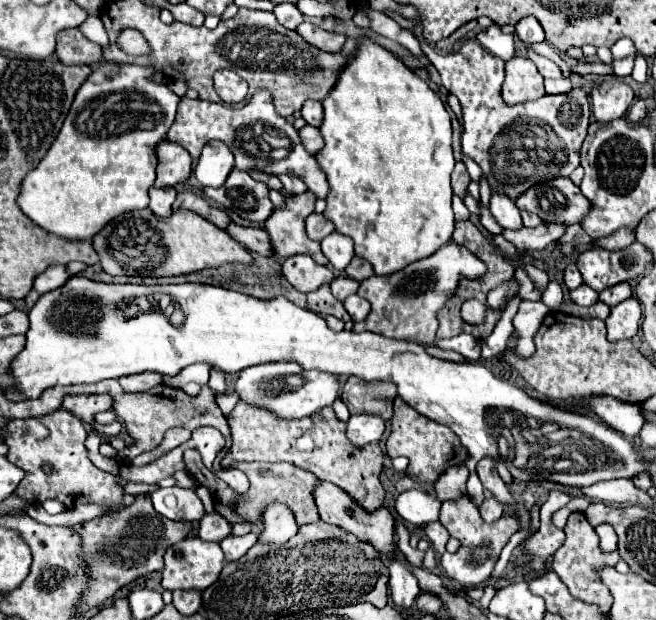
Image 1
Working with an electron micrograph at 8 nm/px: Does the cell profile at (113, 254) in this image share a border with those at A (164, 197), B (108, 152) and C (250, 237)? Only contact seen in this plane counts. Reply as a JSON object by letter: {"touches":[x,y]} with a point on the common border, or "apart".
{"A":{"touches":[159,215]},"B":{"touches":[116,217]},"C":{"touches":[236,241]}}

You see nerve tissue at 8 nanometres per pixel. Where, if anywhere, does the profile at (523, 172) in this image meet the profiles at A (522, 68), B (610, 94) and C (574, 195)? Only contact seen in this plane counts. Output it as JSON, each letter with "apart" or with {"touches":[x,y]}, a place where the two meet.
{"A":{"touches":[514,104]},"B":{"touches":[590,104]},"C":{"touches":[539,183]}}

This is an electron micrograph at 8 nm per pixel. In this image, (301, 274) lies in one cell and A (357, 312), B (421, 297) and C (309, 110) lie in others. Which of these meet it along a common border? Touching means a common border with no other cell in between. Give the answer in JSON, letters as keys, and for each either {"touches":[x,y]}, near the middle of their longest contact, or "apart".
{"A":"apart","B":"apart","C":"apart"}

